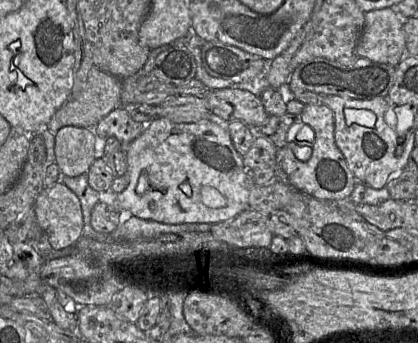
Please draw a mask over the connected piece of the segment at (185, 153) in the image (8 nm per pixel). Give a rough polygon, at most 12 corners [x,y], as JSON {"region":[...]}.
{"region":[[156,118],[119,209],[215,224],[248,208],[226,124]]}

